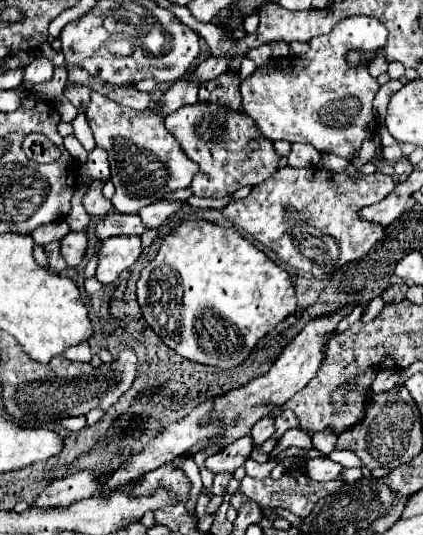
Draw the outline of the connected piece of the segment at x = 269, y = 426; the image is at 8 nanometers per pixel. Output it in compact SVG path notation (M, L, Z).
M265 417L265 419L257 421L257 423L253 425L251 433L249 433L251 439L253 439L253 447L263 445L263 443L273 435L273 431L275 431L275 427L273 427L273 417Z

